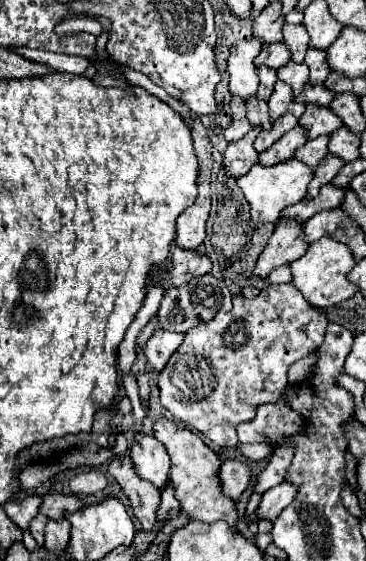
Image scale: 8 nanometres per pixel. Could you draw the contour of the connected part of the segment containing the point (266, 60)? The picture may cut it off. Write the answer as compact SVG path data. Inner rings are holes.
M274 43L270 47L262 47L260 55L254 59L254 65L268 65L272 69L280 69L282 65L286 65L290 61L290 53L286 51L284 43Z

